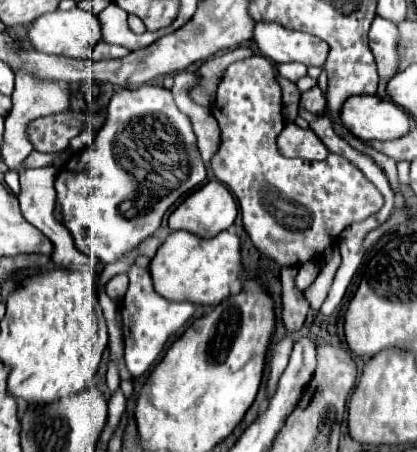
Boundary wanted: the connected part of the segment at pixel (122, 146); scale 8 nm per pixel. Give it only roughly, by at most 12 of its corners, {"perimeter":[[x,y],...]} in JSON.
{"perimeter":[[160,85],[110,99],[56,177],[76,247],[116,261],[204,183]]}

